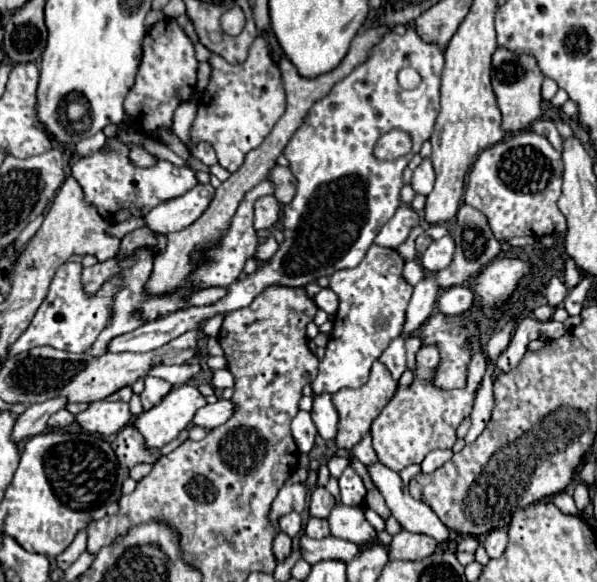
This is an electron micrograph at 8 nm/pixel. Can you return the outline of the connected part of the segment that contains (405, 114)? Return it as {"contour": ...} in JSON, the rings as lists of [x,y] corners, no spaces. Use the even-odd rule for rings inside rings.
{"contour":[[[411,26],[401,36],[395,34],[393,30],[389,30],[371,48],[365,62],[355,66],[353,72],[349,76],[345,76],[341,82],[337,82],[325,98],[321,98],[319,102],[315,102],[311,106],[303,124],[287,142],[283,156],[289,160],[289,170],[293,172],[293,176],[297,180],[297,184],[295,184],[297,194],[289,204],[285,204],[285,212],[281,216],[285,238],[279,244],[279,250],[275,252],[275,256],[267,262],[259,262],[259,266],[253,274],[241,276],[235,284],[231,284],[227,288],[227,294],[221,300],[217,300],[215,304],[201,306],[201,308],[185,308],[171,316],[165,316],[163,320],[155,320],[155,324],[145,324],[143,328],[137,328],[135,332],[117,336],[115,340],[111,340],[109,352],[151,352],[155,348],[165,346],[167,342],[171,342],[173,338],[177,338],[189,330],[197,330],[211,316],[249,306],[253,302],[253,298],[257,298],[269,286],[305,288],[307,284],[315,282],[321,276],[331,276],[337,270],[355,268],[365,258],[379,228],[395,214],[395,208],[399,208],[399,204],[401,204],[399,190],[403,188],[403,168],[419,152],[421,144],[431,138],[435,118],[439,114],[441,72],[443,72],[443,52],[439,52],[439,48],[435,48],[435,44],[423,44],[423,40],[419,40],[417,32]],[[405,66],[409,66],[421,74],[421,84],[415,90],[403,90],[397,82],[397,72]],[[391,130],[407,132],[411,136],[413,148],[409,154],[405,154],[397,160],[377,160],[373,156],[373,148],[375,148],[377,140]]]}

